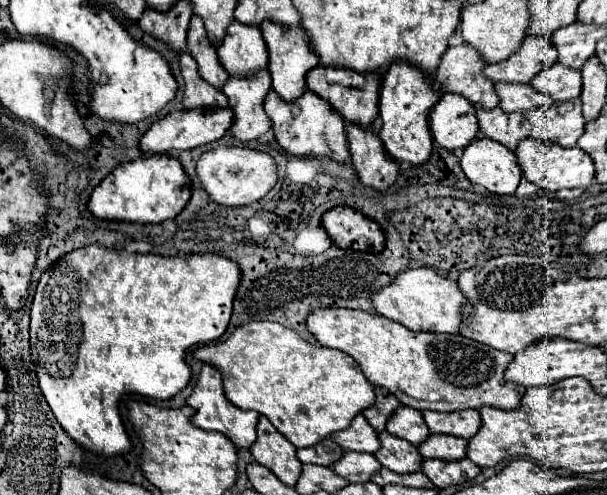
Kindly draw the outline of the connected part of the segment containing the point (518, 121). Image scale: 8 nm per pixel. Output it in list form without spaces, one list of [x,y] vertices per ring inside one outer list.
[[[480,104],[476,106],[476,118],[480,124],[480,130],[494,138],[496,142],[504,144],[510,150],[516,150],[516,144],[530,136],[530,122],[526,122],[526,116],[522,112],[504,112],[498,106],[494,110],[484,110]]]

